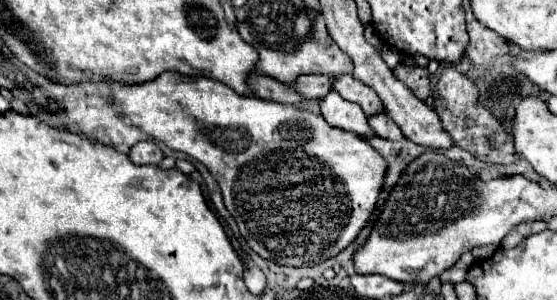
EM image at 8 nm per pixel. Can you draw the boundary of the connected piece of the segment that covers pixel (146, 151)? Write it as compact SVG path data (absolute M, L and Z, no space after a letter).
M138 142L136 146L132 146L128 156L134 164L154 164L154 166L160 164L160 160L164 158L162 150L154 142Z

